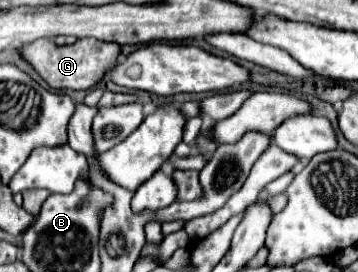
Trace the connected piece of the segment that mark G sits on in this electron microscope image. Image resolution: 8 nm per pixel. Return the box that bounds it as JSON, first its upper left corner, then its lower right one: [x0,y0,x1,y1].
[21,38,121,90]

